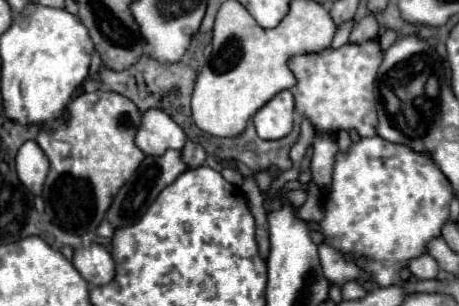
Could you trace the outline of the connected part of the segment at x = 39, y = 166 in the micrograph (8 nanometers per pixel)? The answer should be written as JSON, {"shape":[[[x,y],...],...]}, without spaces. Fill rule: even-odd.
{"shape":[[[26,141],[16,155],[16,171],[18,179],[32,191],[34,195],[42,193],[44,179],[48,175],[48,159],[44,151],[40,151],[36,141]]]}

